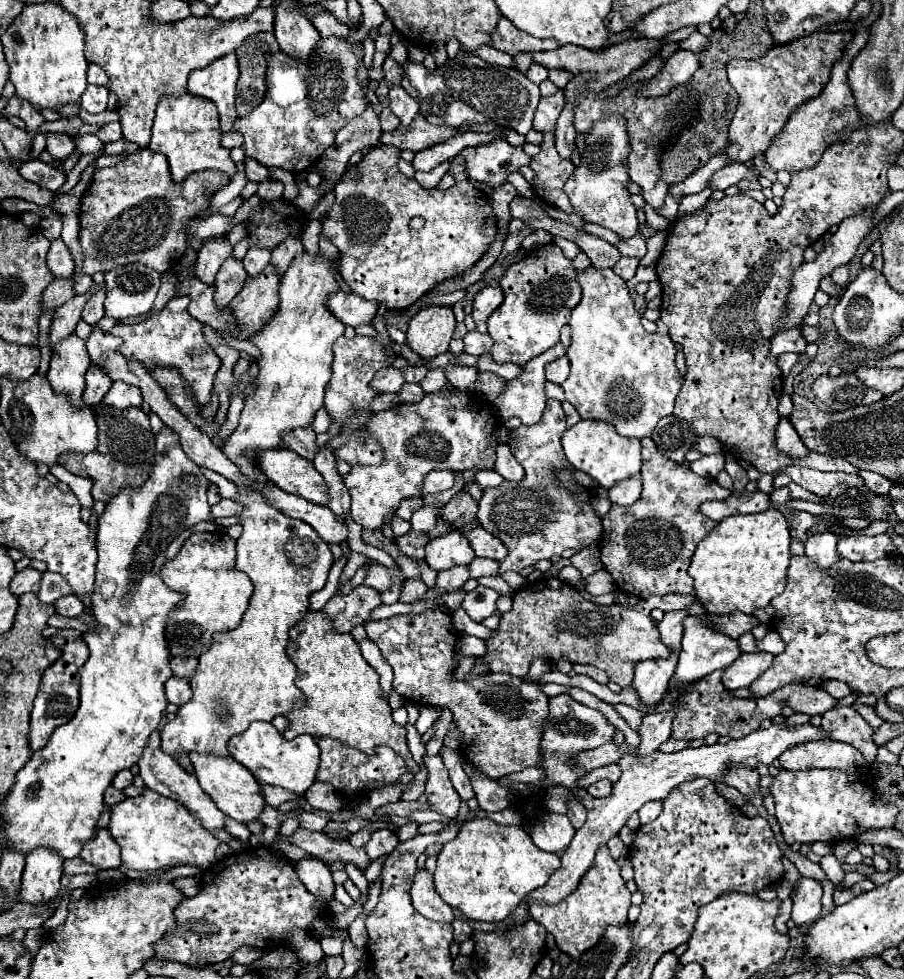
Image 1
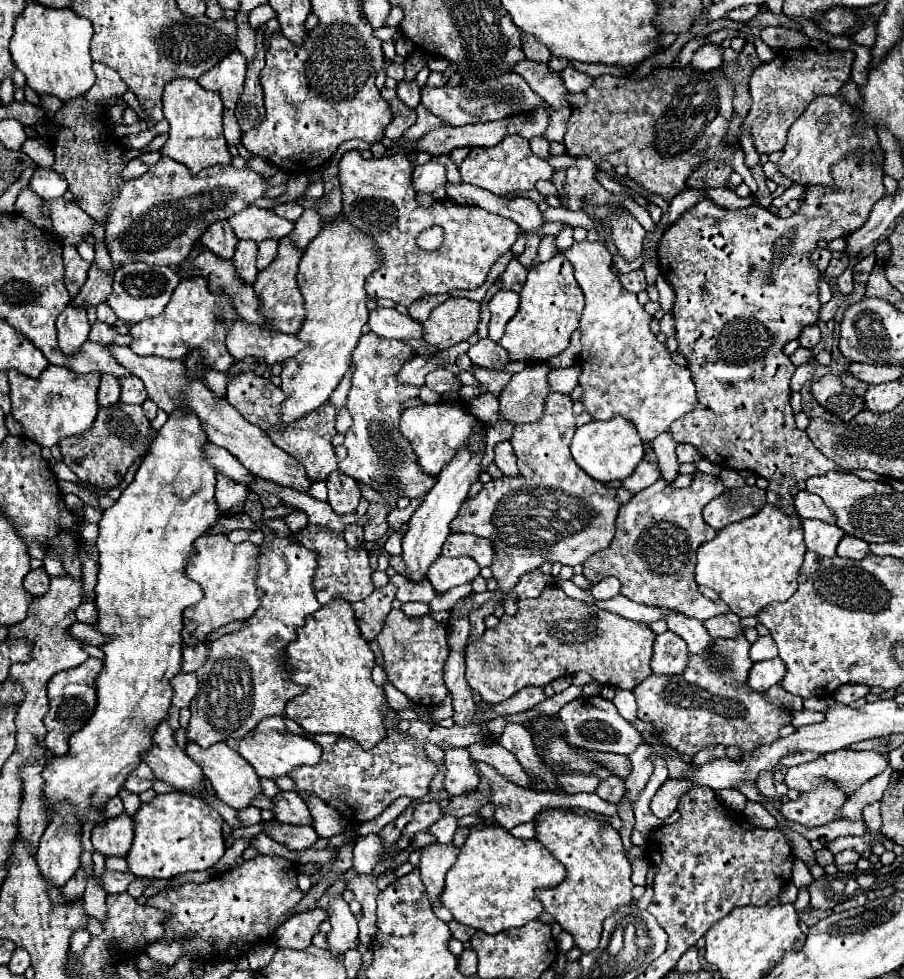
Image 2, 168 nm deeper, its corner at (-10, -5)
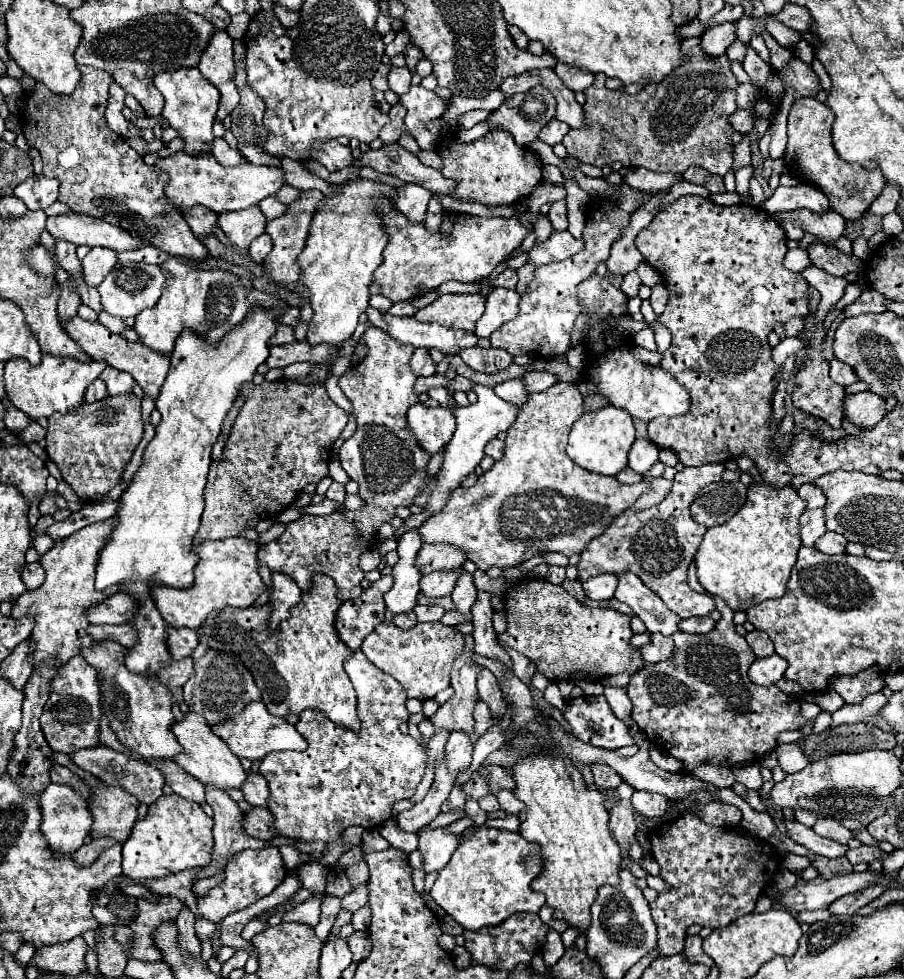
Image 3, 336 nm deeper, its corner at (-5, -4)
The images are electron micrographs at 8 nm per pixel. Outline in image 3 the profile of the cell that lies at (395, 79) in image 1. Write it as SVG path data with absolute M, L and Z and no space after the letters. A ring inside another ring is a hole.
M381 64L381 66L377 68L377 72L375 72L373 80L371 80L371 86L373 86L375 90L387 92L387 90L389 90L389 86L387 86L387 74L389 74L389 66Z

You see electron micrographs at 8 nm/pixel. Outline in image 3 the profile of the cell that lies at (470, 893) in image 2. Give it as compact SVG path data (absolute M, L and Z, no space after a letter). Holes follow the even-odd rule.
M481 826L457 846L429 894L465 930L479 930L497 926L517 912L539 912L545 898L537 898L537 892L529 886L539 872L541 858L537 844L527 842L519 832Z

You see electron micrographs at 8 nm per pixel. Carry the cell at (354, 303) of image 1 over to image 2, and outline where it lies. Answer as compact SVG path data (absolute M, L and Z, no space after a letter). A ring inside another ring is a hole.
M376 307L368 315L368 329L386 339L418 339L422 337L422 325L410 315L400 315L396 309Z

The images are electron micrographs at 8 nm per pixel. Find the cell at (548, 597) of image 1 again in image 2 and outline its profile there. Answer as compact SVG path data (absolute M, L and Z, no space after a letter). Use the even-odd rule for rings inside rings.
M548 585L536 599L520 599L516 615L502 617L496 629L486 629L484 635L470 641L470 645L466 647L466 681L488 703L500 703L518 693L522 687L544 687L558 677L574 675L578 671L586 671L602 685L632 691L650 675L654 639L656 633L646 623L602 611L596 605L578 599L570 599L558 585Z

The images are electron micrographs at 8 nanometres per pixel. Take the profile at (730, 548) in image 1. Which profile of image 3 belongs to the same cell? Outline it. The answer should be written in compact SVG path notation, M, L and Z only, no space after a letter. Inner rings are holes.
M765 482L751 484L749 492L747 492L747 502L741 506L741 510L725 524L715 526L715 528L707 528L703 542L695 554L699 584L709 594L721 596L731 610L747 610L763 600L783 596L789 574L791 574L795 560L797 560L797 550L801 548L799 516L805 512L805 504L807 502L799 498L799 494L795 492L793 486L775 488Z

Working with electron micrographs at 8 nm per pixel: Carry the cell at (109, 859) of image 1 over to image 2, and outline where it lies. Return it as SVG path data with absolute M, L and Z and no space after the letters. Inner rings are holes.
M118 815L108 819L104 825L92 829L92 845L104 857L126 857L132 845L134 825L132 817Z

